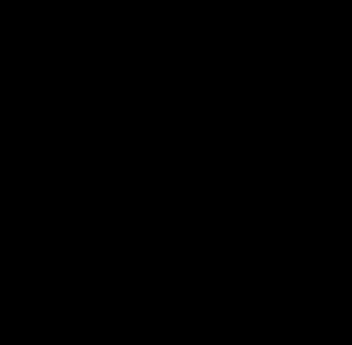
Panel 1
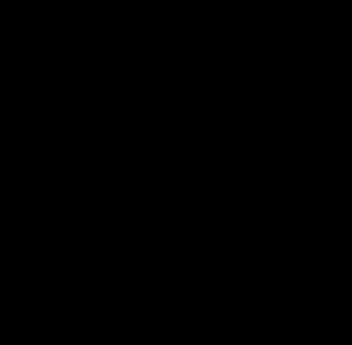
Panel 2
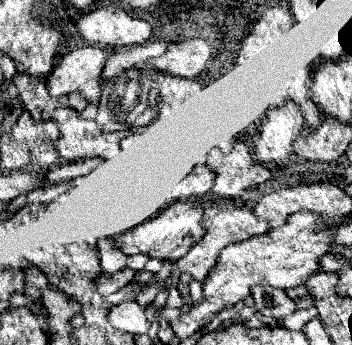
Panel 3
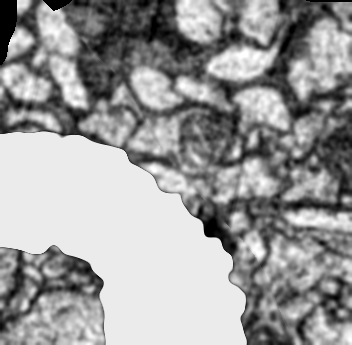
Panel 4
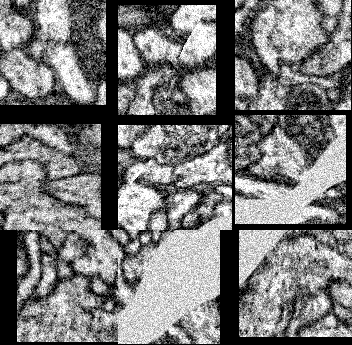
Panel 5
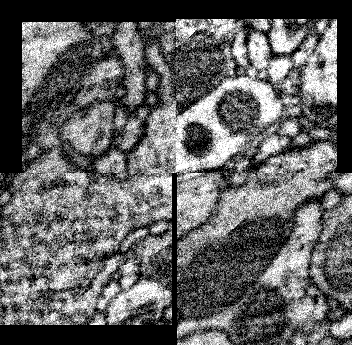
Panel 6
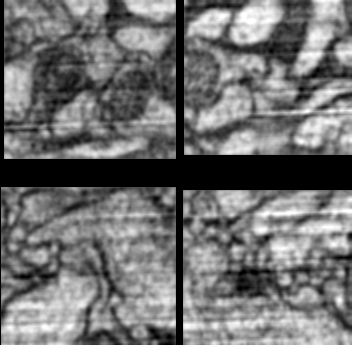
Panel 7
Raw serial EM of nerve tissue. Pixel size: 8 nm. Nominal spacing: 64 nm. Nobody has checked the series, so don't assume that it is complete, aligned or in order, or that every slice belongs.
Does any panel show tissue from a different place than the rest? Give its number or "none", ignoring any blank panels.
6

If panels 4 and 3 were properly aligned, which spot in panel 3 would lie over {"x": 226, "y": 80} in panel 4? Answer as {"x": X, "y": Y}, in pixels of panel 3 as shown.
{"x": 119, "y": 40}

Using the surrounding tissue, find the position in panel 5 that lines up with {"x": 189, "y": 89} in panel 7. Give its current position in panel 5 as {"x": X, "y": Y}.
{"x": 183, "y": 149}

